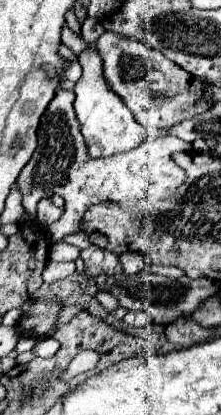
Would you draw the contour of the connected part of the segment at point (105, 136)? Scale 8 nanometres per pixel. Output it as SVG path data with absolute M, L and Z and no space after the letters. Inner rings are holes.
M87 17L81 25L81 39L87 43L87 49L79 55L83 75L75 85L75 95L77 95L75 111L77 111L77 119L81 123L81 133L87 141L87 149L89 149L91 157L117 155L127 149L133 149L135 145L141 145L143 141L169 135L167 129L159 129L159 127L147 129L147 127L139 125L135 121L135 115L131 113L131 109L127 109L123 105L123 101L119 99L119 95L111 93L107 81L103 81L103 59L99 57L99 49L97 49L97 39L101 37L103 31L105 31L105 27L95 17Z

